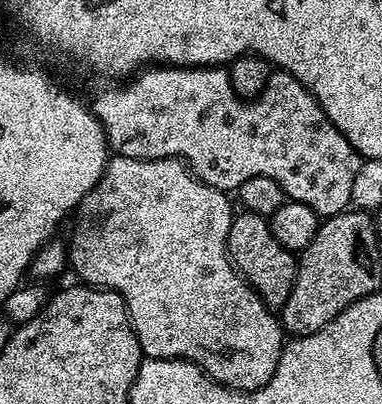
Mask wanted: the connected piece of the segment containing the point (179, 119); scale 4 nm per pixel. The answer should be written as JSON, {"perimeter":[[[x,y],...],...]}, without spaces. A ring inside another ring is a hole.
{"perimeter":[[[148,66],[138,74],[132,75],[126,82],[120,84],[123,84],[120,88],[101,89],[95,96],[95,104],[93,103],[95,117],[101,122],[103,133],[107,135],[107,147],[114,155],[124,156],[125,158],[137,158],[138,160],[178,158],[186,163],[187,167],[195,173],[198,179],[204,180],[209,186],[224,190],[237,190],[241,186],[241,182],[245,182],[245,178],[268,176],[273,178],[273,182],[277,182],[283,187],[284,197],[297,202],[305,202],[305,206],[313,209],[320,218],[335,216],[338,212],[348,211],[350,204],[347,203],[350,202],[351,195],[355,192],[355,179],[359,176],[359,163],[361,163],[359,152],[343,137],[341,130],[337,130],[337,126],[333,126],[333,122],[329,122],[325,110],[315,101],[313,94],[309,94],[309,90],[305,90],[305,86],[301,86],[301,82],[297,82],[297,78],[293,78],[288,72],[282,70],[272,71],[271,76],[267,79],[266,86],[263,87],[263,91],[254,98],[240,98],[235,93],[227,77],[227,68],[223,66],[212,66],[210,68]]]}

